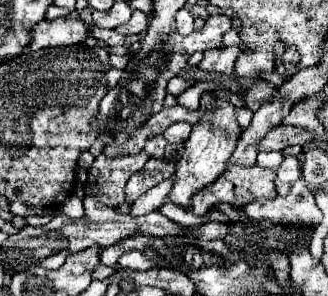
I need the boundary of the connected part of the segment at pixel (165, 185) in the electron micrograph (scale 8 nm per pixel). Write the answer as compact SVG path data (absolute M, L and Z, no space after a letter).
M174 176L166 178L166 180L160 182L158 186L150 188L144 196L140 196L140 198L132 204L132 212L130 212L130 214L132 214L132 216L142 216L142 214L148 214L148 212L158 210L158 208L166 202L168 194L172 192L172 186L174 186Z

